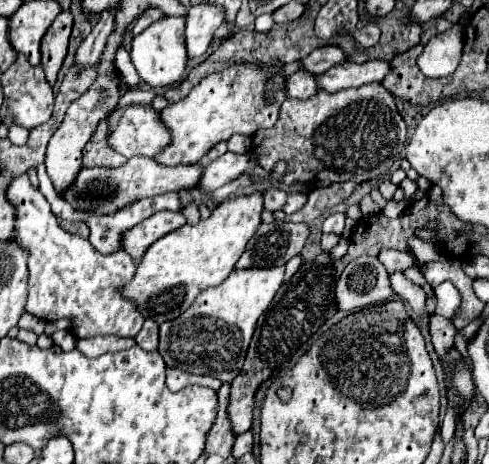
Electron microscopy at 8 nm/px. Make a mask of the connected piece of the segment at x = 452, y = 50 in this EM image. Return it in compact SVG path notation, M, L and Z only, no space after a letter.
M457 22L449 30L433 36L425 44L421 56L417 58L417 64L421 72L429 78L451 76L459 66L461 48L463 48L463 28Z

